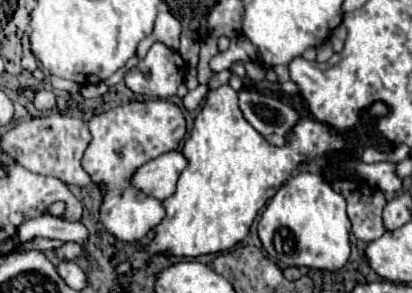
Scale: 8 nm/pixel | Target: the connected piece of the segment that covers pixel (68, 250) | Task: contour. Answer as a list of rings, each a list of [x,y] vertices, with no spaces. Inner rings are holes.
[[[66,242],[60,250],[56,250],[56,254],[58,254],[58,258],[62,258],[62,260],[74,260],[76,256],[82,256],[84,252],[82,252],[82,248],[80,248],[76,242]]]

